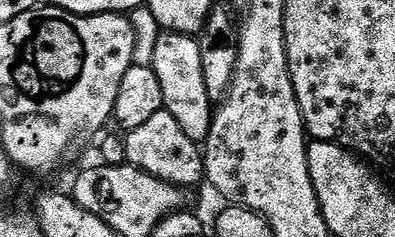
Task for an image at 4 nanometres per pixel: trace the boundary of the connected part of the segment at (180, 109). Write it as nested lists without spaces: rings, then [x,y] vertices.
[[[160,32],[157,48],[153,51],[151,69],[161,83],[163,108],[177,123],[181,123],[181,131],[189,135],[197,143],[206,142],[211,130],[213,102],[209,99],[209,91],[205,91],[205,74],[201,72],[201,47],[198,40],[190,33]]]

